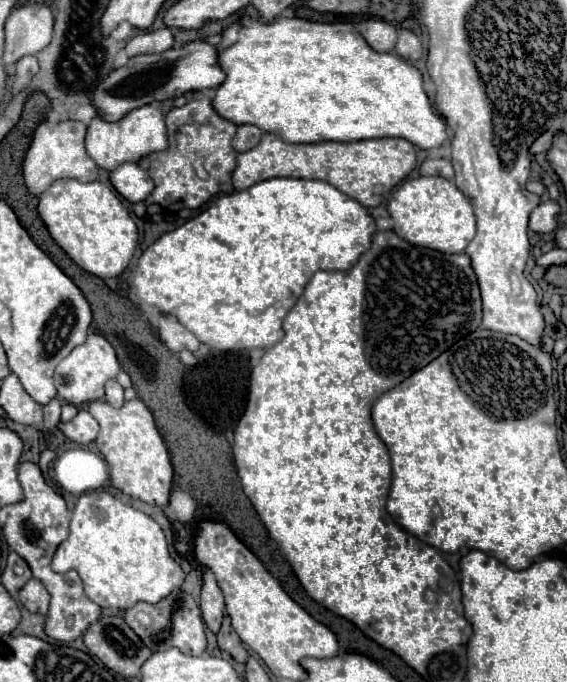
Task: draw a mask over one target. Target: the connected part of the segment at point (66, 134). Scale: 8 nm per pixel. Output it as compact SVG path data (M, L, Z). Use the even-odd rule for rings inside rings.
M67 120L67 122L59 122L59 124L41 122L37 126L31 146L25 154L25 162L23 162L23 176L25 176L25 184L31 194L35 194L35 196L43 194L51 186L51 182L59 180L59 178L73 178L79 182L97 180L99 168L91 160L91 156L85 152L85 142L83 142L85 132L87 132L87 126L83 122L75 122L75 120Z

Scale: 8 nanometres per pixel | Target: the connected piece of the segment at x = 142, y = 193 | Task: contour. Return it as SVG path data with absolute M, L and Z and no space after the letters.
M135 162L119 164L109 174L109 180L115 186L115 190L129 202L141 202L153 190L153 180L149 180L147 170L143 170Z

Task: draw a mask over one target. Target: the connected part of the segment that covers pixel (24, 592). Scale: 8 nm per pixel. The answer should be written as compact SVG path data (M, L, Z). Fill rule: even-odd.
M31 578L21 588L19 600L33 614L47 614L49 612L49 592L37 578Z

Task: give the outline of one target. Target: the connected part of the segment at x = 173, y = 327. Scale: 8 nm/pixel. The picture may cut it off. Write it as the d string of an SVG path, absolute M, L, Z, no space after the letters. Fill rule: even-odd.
M159 314L159 336L161 336L161 340L163 340L171 350L183 350L183 348L187 348L187 350L195 352L195 350L199 348L199 340L197 340L173 314Z

